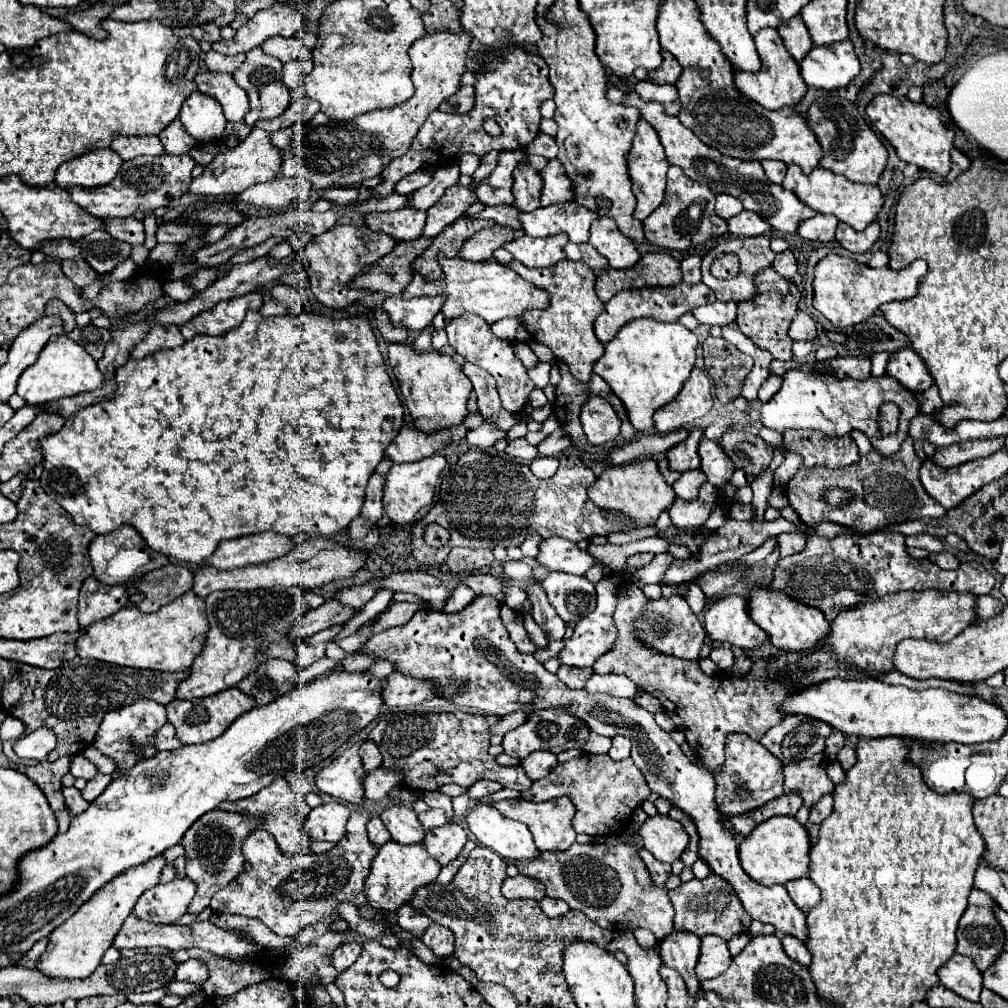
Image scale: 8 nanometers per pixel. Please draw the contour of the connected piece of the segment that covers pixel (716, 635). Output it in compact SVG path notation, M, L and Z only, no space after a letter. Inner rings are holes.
M741 595L713 601L705 611L705 631L711 639L741 649L755 649L767 639L767 633L747 615L747 599Z

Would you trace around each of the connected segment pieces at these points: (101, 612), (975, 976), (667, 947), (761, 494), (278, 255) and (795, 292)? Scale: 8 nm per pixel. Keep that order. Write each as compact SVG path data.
M89 577L87 581L83 581L81 595L79 595L81 629L95 623L95 621L107 619L115 611L123 609L127 603L129 603L127 585L109 587L109 585L97 583L95 577Z
M955 953L937 973L947 989L961 995L963 999L979 1001L979 993L983 989L981 971L975 967L975 963L971 963L971 959Z
M671 931L671 935L659 943L663 963L683 975L691 995L699 991L699 981L693 971L699 957L699 943L699 937L689 931Z
M763 471L761 475L757 475L751 483L751 489L753 489L753 509L755 509L755 519L761 521L763 519L763 513L767 509L767 503L763 503L767 497L769 497L769 491L773 489L773 473L767 473Z
M283 241L283 243L279 243L279 245L275 245L271 251L269 251L269 257L273 257L273 259L277 259L277 261L281 261L281 259L287 259L289 255L293 253L293 249L291 249L291 245L287 243L287 241Z
M773 267L765 269L759 273L759 277L755 279L757 283L757 297L753 301L743 301L739 305L739 315L737 315L737 325L739 329L755 343L759 345L761 349L767 349L775 359L781 359L781 361L791 361L793 359L793 353L791 353L791 345L793 345L793 339L787 335L789 331L789 325L795 317L795 311L797 311L797 303L801 299L801 293L799 293L799 287L795 287L791 281L787 279L781 279Z

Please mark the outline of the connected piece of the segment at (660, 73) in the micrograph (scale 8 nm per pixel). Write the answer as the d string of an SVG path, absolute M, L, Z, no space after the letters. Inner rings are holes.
M663 53L663 65L661 65L659 69L651 71L651 73L645 77L645 81L657 83L657 85L665 85L665 83L675 85L675 81L679 79L681 71L683 71L683 69L681 69L679 61L677 61L671 53Z

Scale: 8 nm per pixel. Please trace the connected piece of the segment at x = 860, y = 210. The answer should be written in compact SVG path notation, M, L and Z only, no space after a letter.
M789 165L785 181L781 183L785 189L793 191L801 203L815 209L817 213L829 213L835 215L839 221L847 223L855 231L863 231L869 223L873 223L883 207L883 197L877 185L863 185L853 183L847 177L841 177L833 171L827 171L823 167L815 167L811 173L805 173L799 165Z

